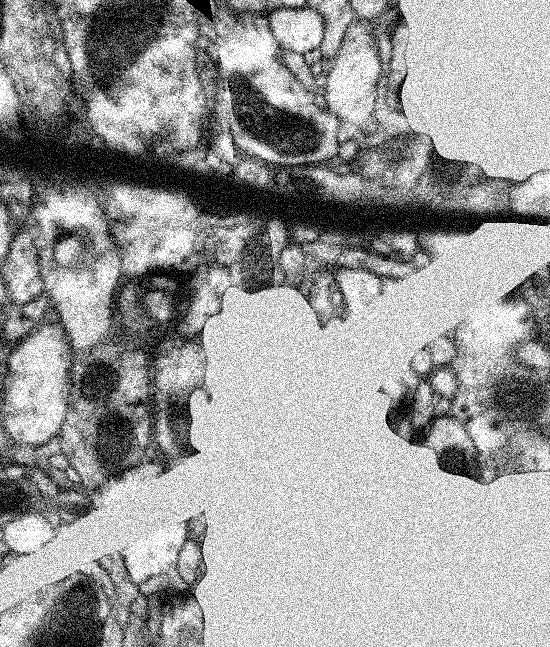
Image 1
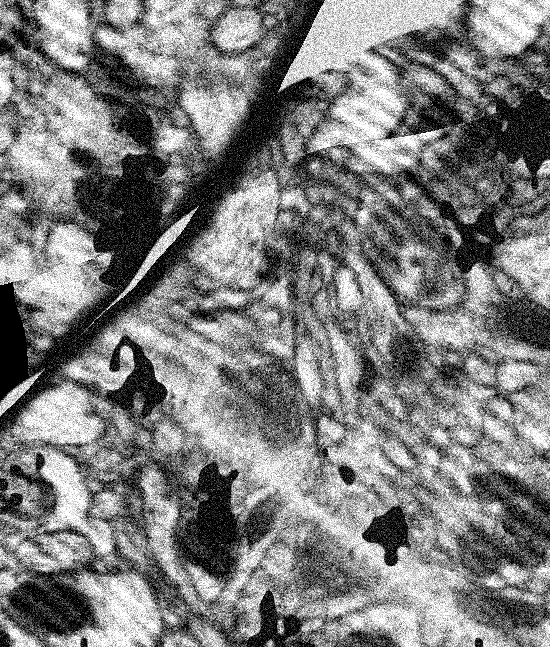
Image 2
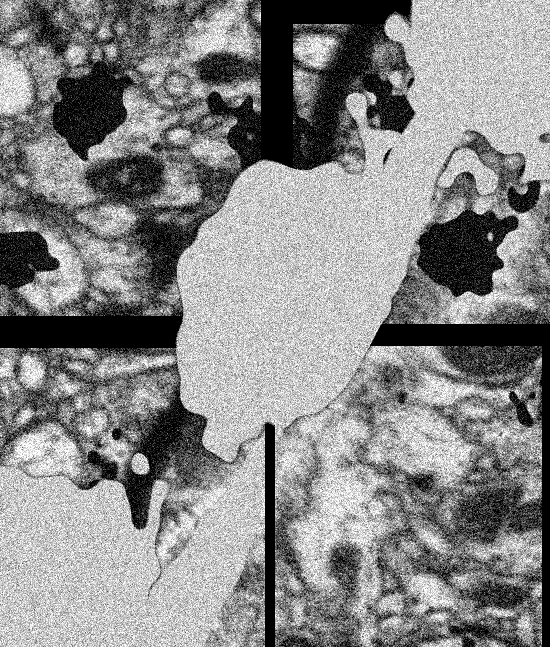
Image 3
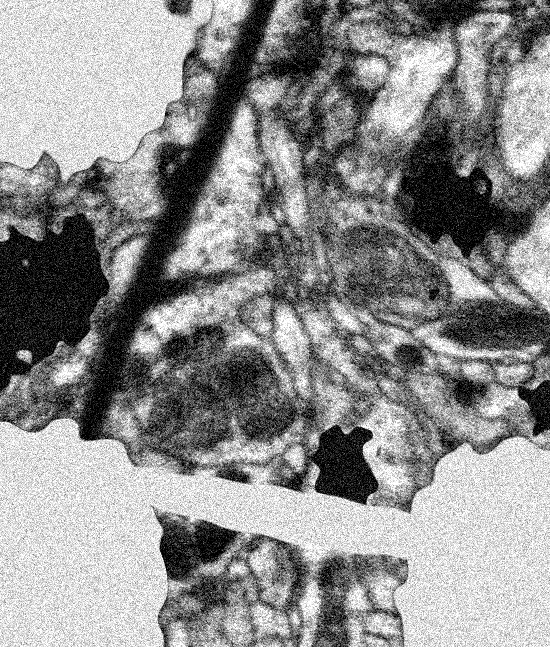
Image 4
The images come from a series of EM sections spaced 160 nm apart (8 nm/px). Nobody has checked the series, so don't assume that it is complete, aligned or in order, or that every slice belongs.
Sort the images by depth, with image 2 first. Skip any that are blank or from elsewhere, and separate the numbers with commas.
2, 4, 3, 1

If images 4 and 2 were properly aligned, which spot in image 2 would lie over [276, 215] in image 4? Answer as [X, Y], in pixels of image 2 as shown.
[294, 209]

